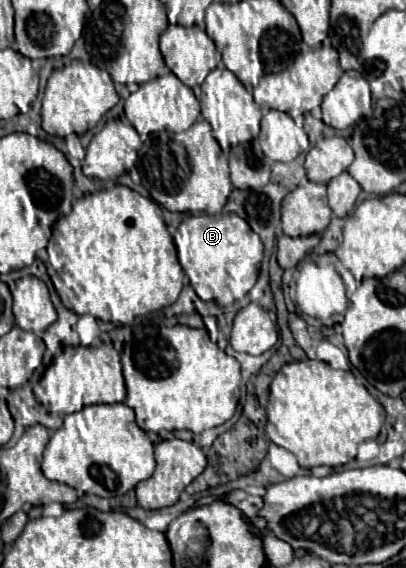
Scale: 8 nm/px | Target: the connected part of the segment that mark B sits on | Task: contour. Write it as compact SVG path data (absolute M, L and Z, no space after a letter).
M221 212L213 216L187 216L177 226L173 240L179 252L179 262L203 302L215 300L219 306L229 306L255 286L263 258L263 242L237 214Z

